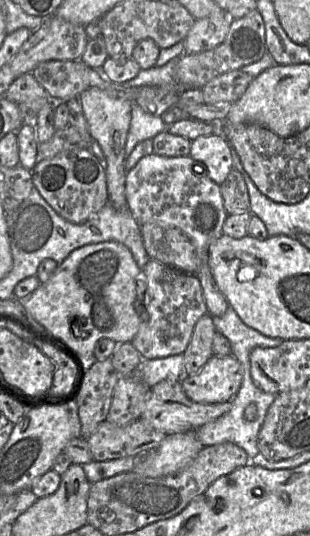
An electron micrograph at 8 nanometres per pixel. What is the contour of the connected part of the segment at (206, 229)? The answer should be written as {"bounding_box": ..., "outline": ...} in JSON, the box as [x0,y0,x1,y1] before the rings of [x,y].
{"bounding_box":[125,155,229,317],"outline":[[[147,155],[127,172],[125,194],[127,208],[140,225],[150,223],[163,228],[177,228],[190,239],[200,259],[196,276],[201,284],[207,312],[212,317],[224,315],[229,304],[212,277],[208,253],[210,245],[223,235],[222,228],[228,213],[224,208],[220,185],[210,179],[205,165],[189,155]]]}

